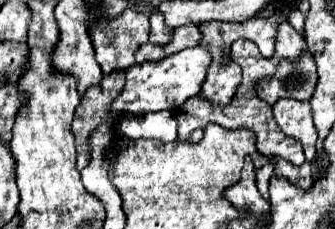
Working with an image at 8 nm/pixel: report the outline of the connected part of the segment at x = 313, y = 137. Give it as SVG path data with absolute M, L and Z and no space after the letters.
M279 98L272 106L272 112L277 126L287 136L293 136L303 144L307 162L311 162L315 158L315 144L317 144L317 130L311 118L311 104L297 102L291 98Z

